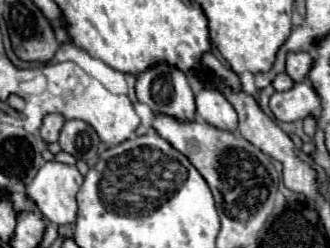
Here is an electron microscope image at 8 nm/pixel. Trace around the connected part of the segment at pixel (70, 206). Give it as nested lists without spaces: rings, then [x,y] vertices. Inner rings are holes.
[[[46,162],[26,192],[38,200],[38,210],[54,224],[74,224],[78,216],[76,192],[84,178],[76,166]]]

